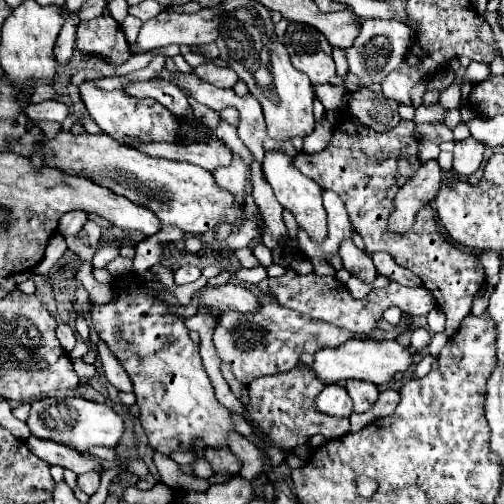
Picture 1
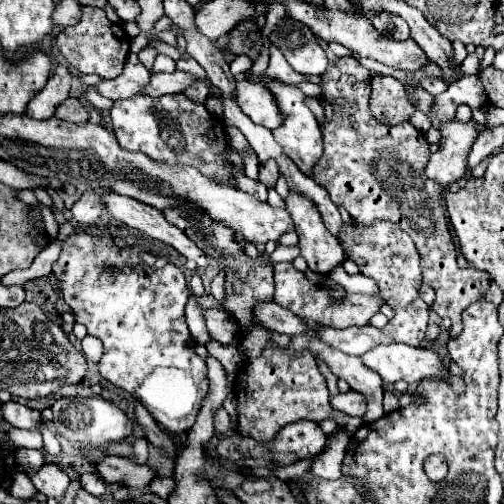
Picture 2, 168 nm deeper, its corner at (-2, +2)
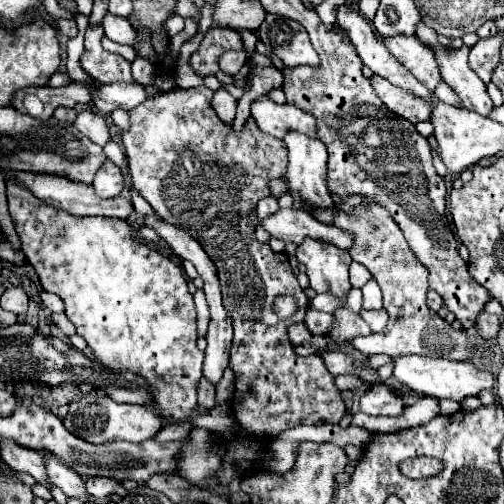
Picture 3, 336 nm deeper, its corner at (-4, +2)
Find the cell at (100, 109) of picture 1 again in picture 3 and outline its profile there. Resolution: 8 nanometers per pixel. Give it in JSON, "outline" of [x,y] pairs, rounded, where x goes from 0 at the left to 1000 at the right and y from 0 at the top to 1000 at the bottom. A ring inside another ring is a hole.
{"outline":[[[413,173],[341,177],[333,185],[298,192],[282,208],[254,220],[258,256],[242,260],[242,284],[254,308],[262,367],[325,438],[337,438],[345,450],[373,454],[373,462],[405,490],[433,534],[440,601],[464,645],[456,728],[468,744],[460,815],[472,843],[504,863],[548,867],[552,859],[595,839],[671,839],[687,823],[687,804],[671,768],[663,764],[663,748],[651,740],[631,704],[591,708],[567,669],[571,645],[603,633],[611,589],[591,565],[567,502],[544,502],[528,482],[516,486],[504,470],[504,458],[492,450],[492,419],[512,395],[536,387],[532,355],[560,355],[560,343],[567,343],[567,288],[560,276],[520,264],[500,232],[488,240],[488,252],[476,264],[464,264],[456,248],[444,248],[433,236],[417,212],[417,192],[421,181]],[[552,585],[579,585],[587,593],[591,617],[571,633],[556,633],[544,617],[544,593]]]}

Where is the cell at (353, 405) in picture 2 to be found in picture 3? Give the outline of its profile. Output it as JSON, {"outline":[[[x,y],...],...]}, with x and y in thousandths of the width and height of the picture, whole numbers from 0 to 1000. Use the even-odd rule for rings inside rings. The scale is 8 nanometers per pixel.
{"outline":[[[746,760],[738,764],[718,788],[714,788],[714,815],[726,823],[790,823],[798,819],[802,800],[762,764]]]}

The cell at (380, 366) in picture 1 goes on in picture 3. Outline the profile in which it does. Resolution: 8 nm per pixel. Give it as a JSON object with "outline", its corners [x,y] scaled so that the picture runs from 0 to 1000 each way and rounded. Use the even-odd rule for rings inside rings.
{"outline":[[[790,704],[778,708],[782,724],[782,748],[821,772],[825,780],[853,784],[865,792],[901,792],[917,796],[929,784],[948,784],[956,772],[976,772],[980,748],[968,732],[944,732],[933,716],[889,716],[889,712],[865,712],[865,708],[841,708],[841,704]]]}

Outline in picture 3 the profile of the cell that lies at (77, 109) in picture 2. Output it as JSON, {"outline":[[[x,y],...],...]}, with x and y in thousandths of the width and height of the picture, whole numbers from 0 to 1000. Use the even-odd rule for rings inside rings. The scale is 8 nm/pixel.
{"outline":[[[159,220],[147,248],[155,252],[155,260],[171,272],[179,272],[187,284],[194,288],[210,288],[210,280],[218,276],[214,252],[206,244],[206,236],[183,220]]]}

